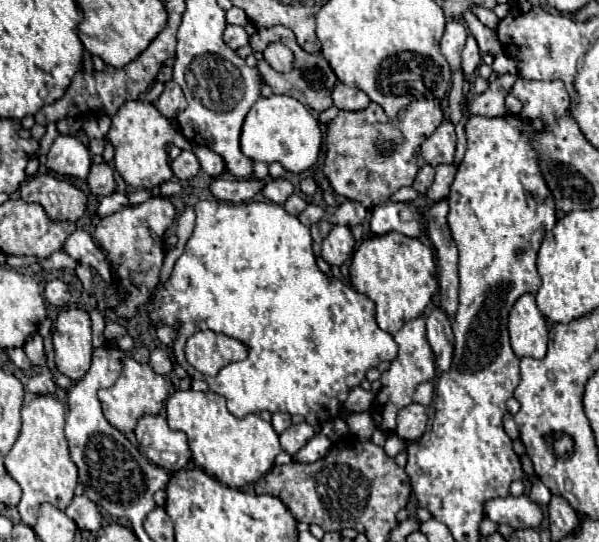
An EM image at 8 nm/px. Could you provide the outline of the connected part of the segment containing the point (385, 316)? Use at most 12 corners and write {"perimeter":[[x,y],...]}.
{"perimeter":[[399,232],[363,240],[353,288],[389,334],[439,288],[433,250]]}

